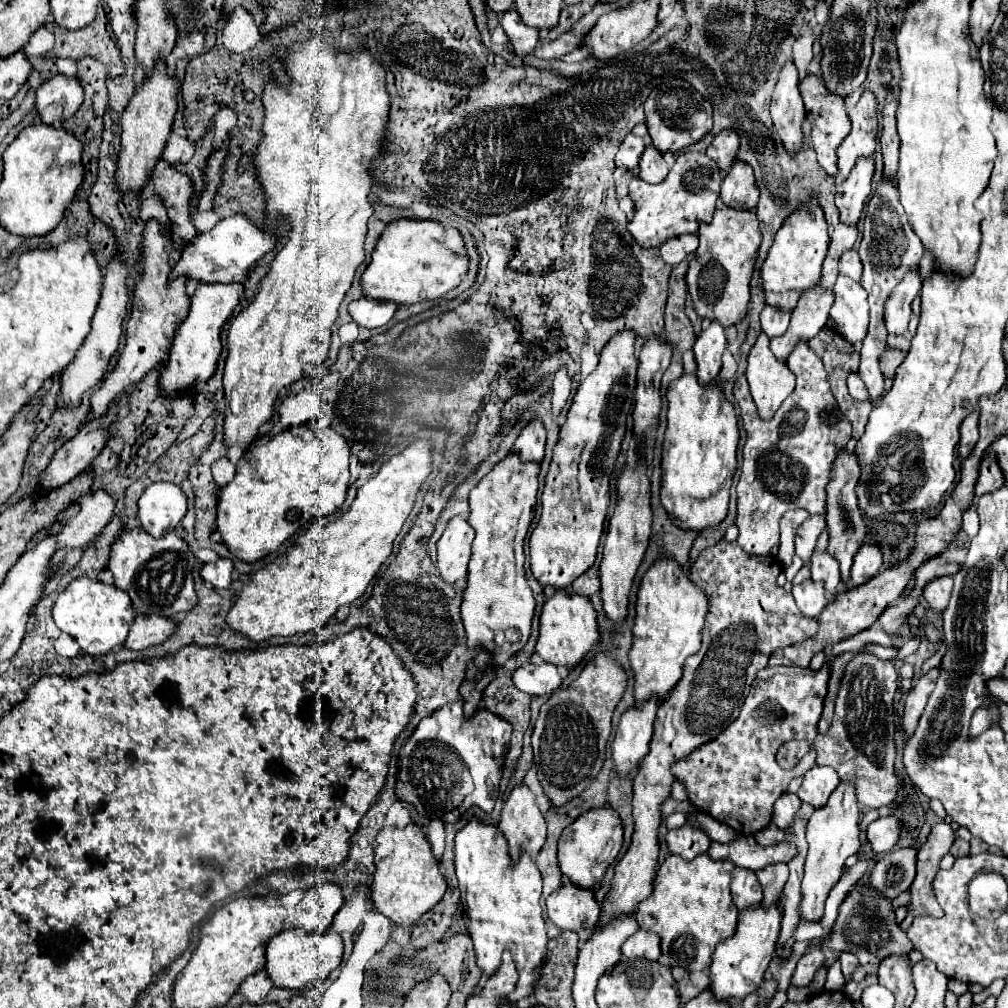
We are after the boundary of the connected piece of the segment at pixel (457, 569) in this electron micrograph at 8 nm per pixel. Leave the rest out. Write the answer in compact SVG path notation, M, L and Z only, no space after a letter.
M454 516L438 540L438 570L448 584L466 576L472 540L474 528L470 528L466 518Z

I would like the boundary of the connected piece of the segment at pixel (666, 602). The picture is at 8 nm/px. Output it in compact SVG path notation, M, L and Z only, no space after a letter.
M658 560L658 564L650 566L638 588L636 620L632 628L634 642L630 650L630 662L636 678L636 704L650 696L666 698L666 694L676 686L676 682L682 678L684 660L696 654L700 648L706 612L706 594L690 580L688 570L678 568L674 560Z

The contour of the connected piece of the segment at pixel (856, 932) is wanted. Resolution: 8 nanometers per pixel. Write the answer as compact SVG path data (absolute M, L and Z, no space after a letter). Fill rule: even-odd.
M860 882L860 884L856 884L856 888L852 892L846 894L832 932L826 938L810 940L806 954L798 960L798 966L792 976L792 984L808 986L812 982L812 976L816 974L816 970L822 966L830 968L840 958L842 952L852 952L868 974L876 974L878 964L886 956L900 954L906 950L912 950L912 944L910 944L906 932L902 930L902 926L896 922L896 914L892 910L892 900L882 896L878 890L870 888L870 884Z

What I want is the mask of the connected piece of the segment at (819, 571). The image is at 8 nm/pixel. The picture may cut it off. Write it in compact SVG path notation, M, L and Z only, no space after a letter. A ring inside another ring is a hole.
M814 552L812 580L822 580L826 584L826 598L828 600L832 600L838 594L840 570L838 570L838 562L828 552Z

